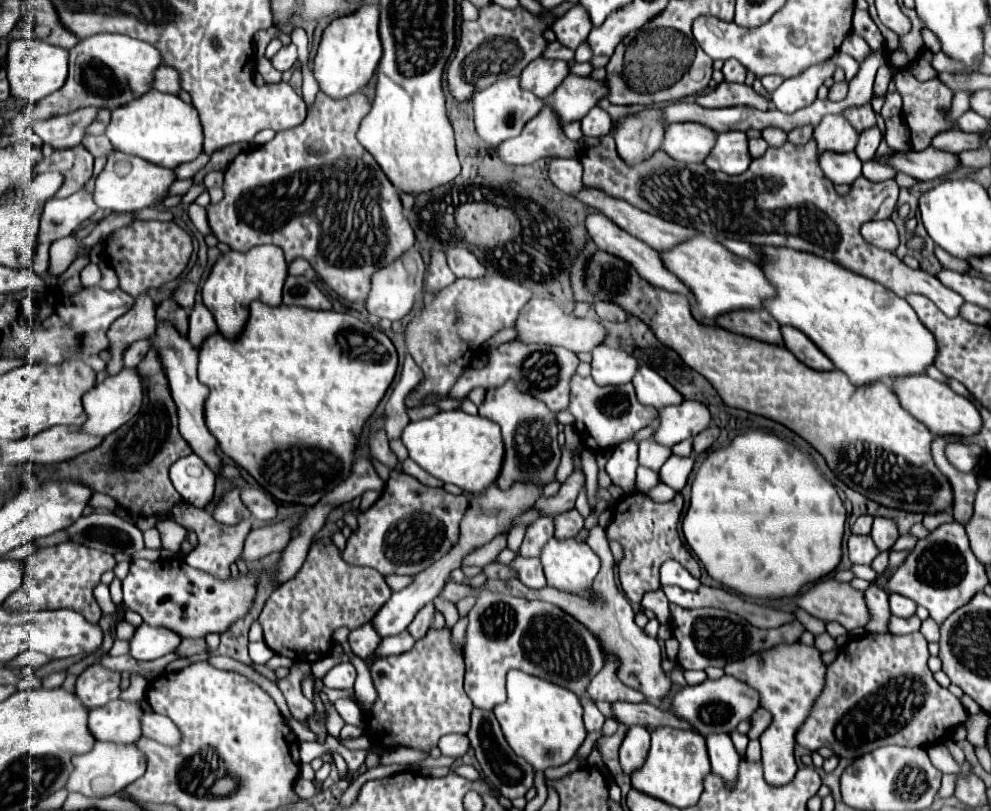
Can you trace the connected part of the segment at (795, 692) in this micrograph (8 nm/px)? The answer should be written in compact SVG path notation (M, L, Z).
M797 642L795 646L775 646L767 654L755 654L755 658L743 658L743 662L731 662L725 668L725 674L745 682L761 696L761 708L769 710L773 720L771 726L761 734L763 748L763 770L765 778L773 786L791 782L797 772L795 764L795 734L799 726L809 718L813 704L825 688L827 666L821 658L821 652L815 646L805 646Z

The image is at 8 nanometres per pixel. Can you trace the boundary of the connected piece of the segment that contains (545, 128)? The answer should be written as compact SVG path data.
M543 106L519 136L497 146L497 156L511 166L533 164L541 158L579 158L579 144L565 138L563 130L555 126L555 114Z

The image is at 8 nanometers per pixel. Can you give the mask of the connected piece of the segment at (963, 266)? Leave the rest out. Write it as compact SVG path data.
M938 246L935 247L934 253L943 267L949 268L951 270L955 270L961 273L969 272L970 266L966 261L960 260L951 256L950 254L945 252L945 250L943 250Z

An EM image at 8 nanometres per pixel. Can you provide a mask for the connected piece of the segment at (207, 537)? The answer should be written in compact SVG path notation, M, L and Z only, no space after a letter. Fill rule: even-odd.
M181 502L179 506L175 506L175 510L171 510L171 518L177 520L181 526L197 532L197 536L199 536L197 548L185 556L185 563L197 568L197 570L201 570L201 572L211 574L213 578L227 580L230 576L230 565L239 558L243 542L245 542L245 536L249 534L253 522L247 518L247 520L241 520L239 524L235 524L235 526L219 526L213 520L211 514L207 514L205 510L195 508L195 506L187 504L187 502Z

